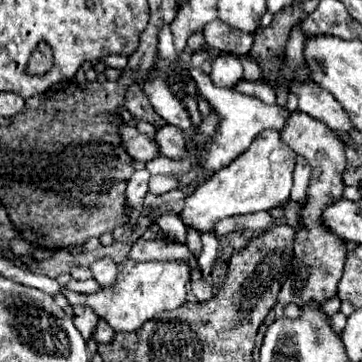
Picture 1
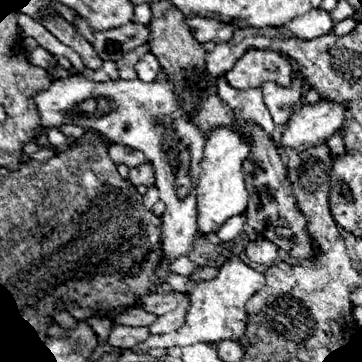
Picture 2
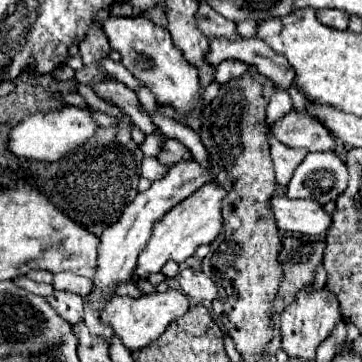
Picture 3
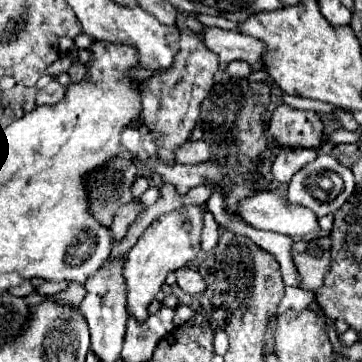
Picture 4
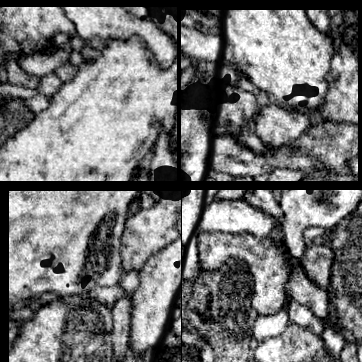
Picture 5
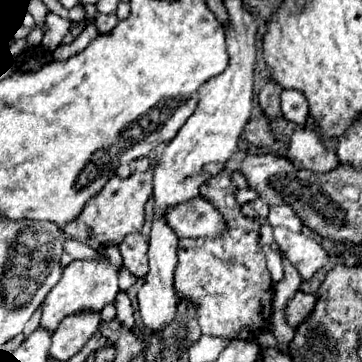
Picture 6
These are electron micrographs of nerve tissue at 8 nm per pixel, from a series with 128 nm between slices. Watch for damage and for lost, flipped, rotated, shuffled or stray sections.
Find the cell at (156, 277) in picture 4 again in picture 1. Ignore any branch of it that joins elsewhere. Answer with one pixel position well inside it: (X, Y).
(261, 179)

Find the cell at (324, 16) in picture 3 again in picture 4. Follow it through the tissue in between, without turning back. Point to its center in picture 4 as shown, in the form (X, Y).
(337, 14)

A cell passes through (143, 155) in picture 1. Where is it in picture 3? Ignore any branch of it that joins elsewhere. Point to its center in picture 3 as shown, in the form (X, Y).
(174, 151)

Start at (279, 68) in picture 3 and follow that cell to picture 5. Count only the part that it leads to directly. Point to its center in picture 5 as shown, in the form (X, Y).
(196, 45)

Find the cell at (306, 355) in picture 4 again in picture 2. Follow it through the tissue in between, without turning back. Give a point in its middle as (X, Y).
(358, 185)

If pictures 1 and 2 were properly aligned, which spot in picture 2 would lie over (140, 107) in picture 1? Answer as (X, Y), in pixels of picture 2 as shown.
(102, 151)

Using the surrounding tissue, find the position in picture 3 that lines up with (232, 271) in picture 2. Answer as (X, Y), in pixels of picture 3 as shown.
(165, 283)

